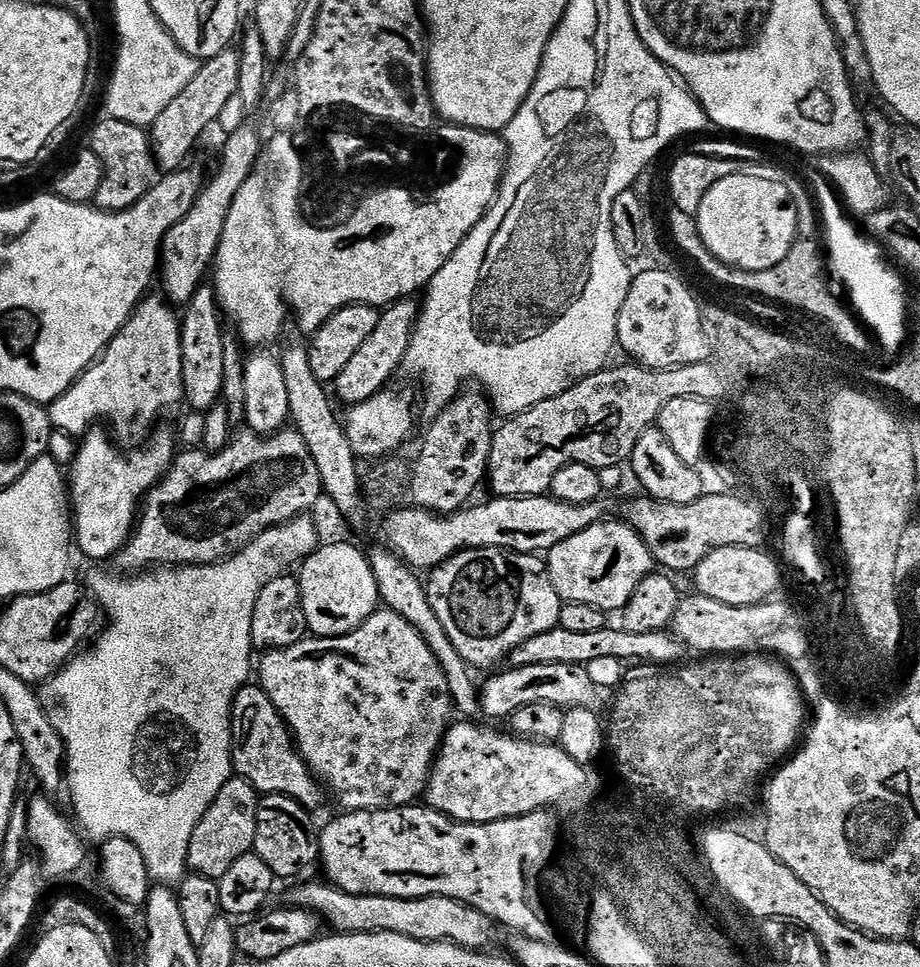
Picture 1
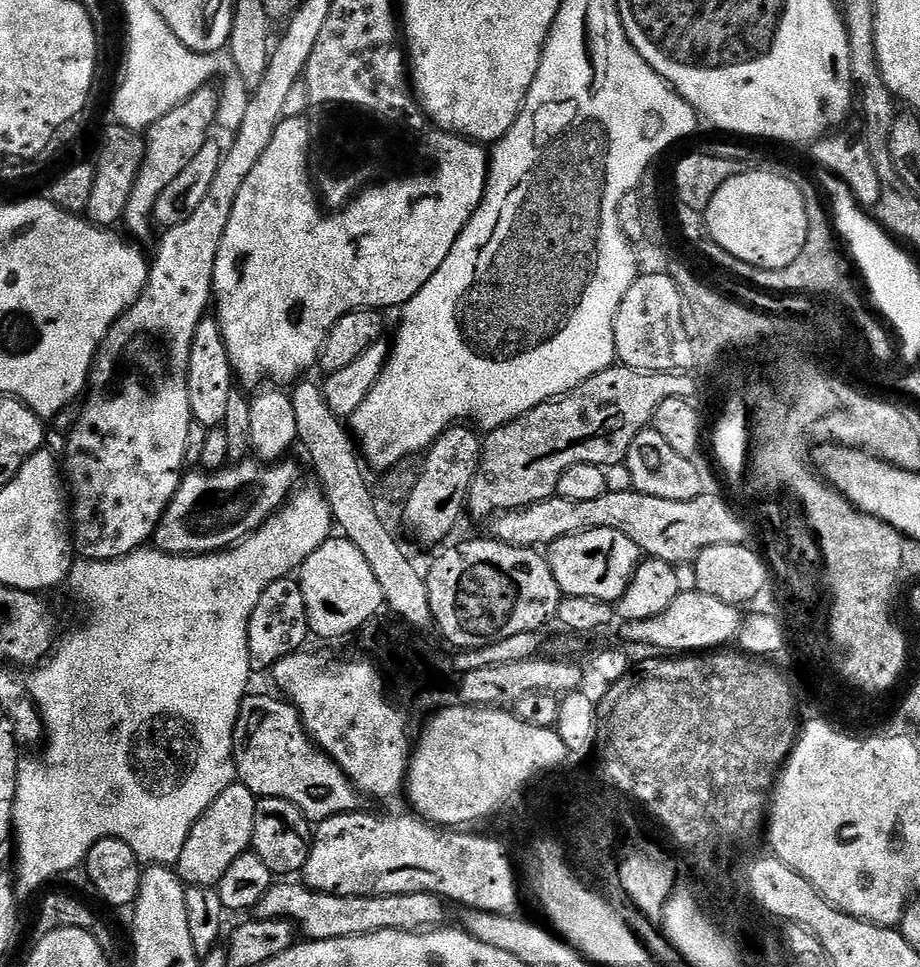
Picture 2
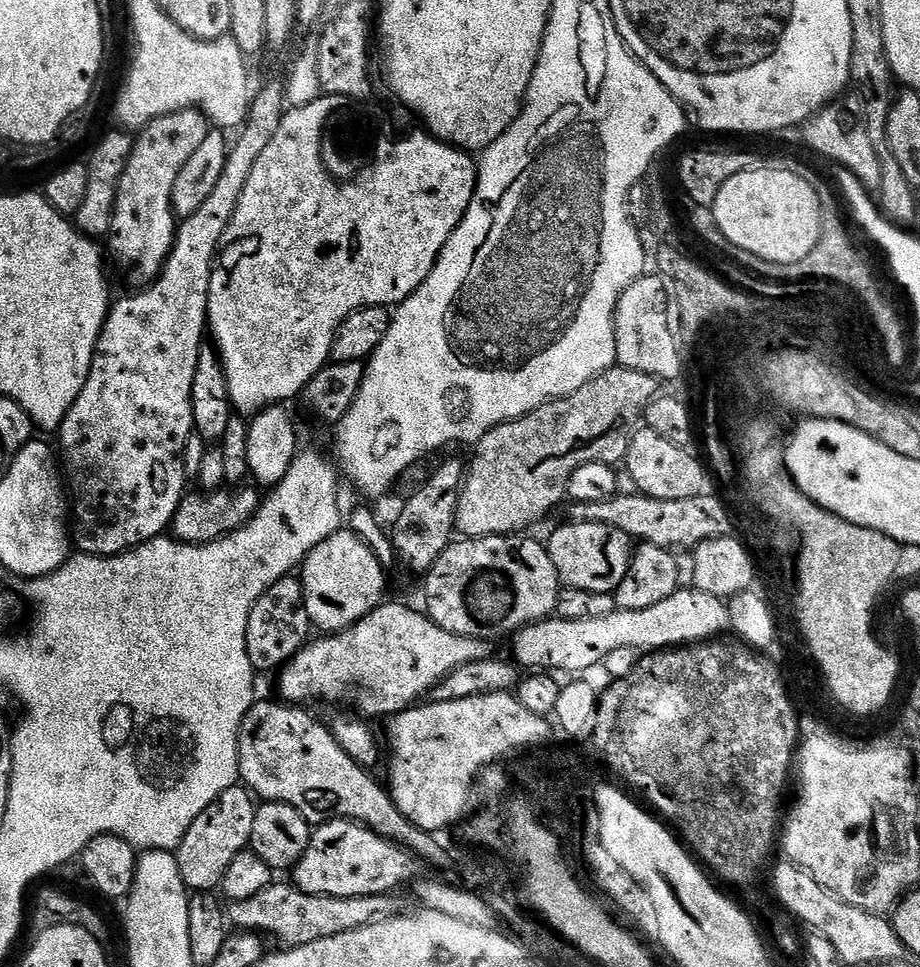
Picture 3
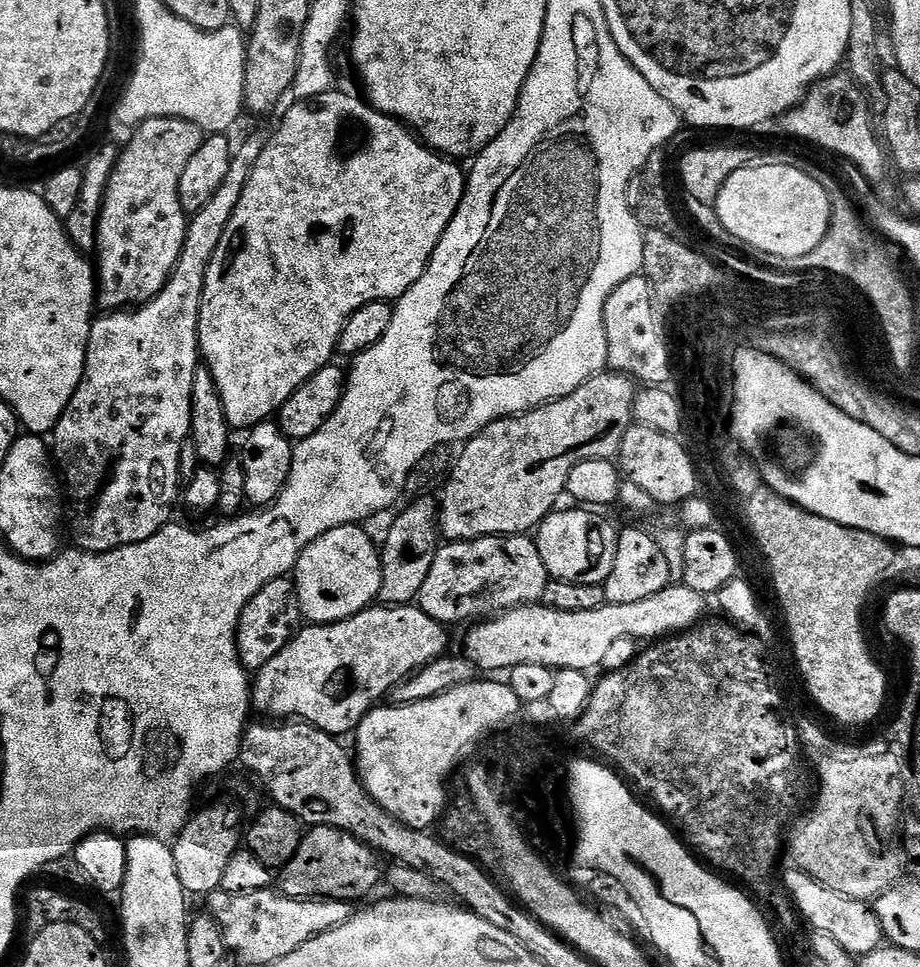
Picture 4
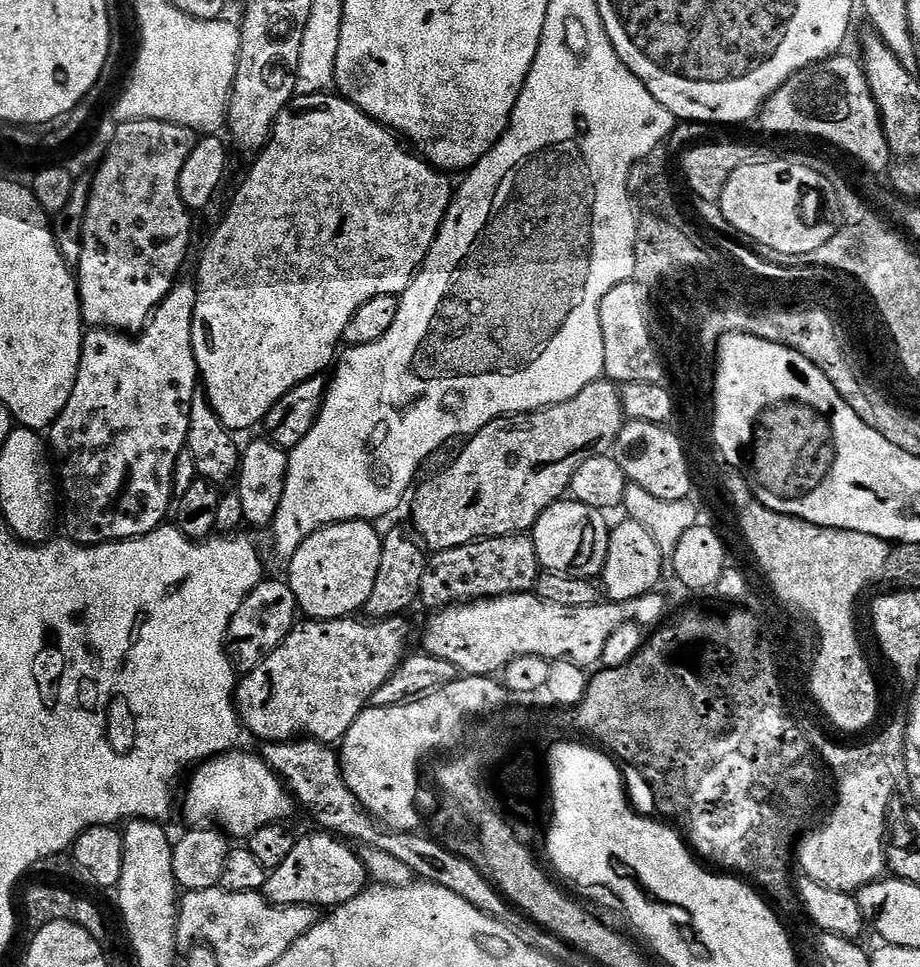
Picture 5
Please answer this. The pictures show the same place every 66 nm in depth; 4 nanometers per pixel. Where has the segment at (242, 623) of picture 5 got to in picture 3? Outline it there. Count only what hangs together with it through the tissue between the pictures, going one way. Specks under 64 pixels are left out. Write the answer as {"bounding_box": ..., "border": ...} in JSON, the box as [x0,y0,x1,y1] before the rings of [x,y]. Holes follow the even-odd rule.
{"bounding_box":[246,575,310,673],"border":[[[295,575],[284,576],[254,606],[246,622],[246,654],[250,654],[250,662],[257,673],[272,672],[284,667],[293,660],[305,644],[309,643],[308,628],[310,621],[306,602],[304,601],[303,583]]]}

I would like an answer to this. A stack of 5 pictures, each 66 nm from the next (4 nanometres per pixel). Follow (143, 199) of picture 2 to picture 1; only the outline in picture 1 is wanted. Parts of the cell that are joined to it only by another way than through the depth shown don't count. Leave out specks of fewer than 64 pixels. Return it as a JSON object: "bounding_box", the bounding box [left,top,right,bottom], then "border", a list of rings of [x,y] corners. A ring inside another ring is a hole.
{"bounding_box":[151,50,240,173],"border":[[[229,50],[218,54],[214,58],[203,61],[197,67],[194,78],[158,114],[155,124],[151,125],[152,151],[156,153],[156,163],[165,173],[177,171],[189,163],[188,155],[196,148],[196,143],[204,136],[204,131],[215,122],[219,116],[223,117],[228,110],[228,103],[238,95],[240,81],[239,51]]]}

